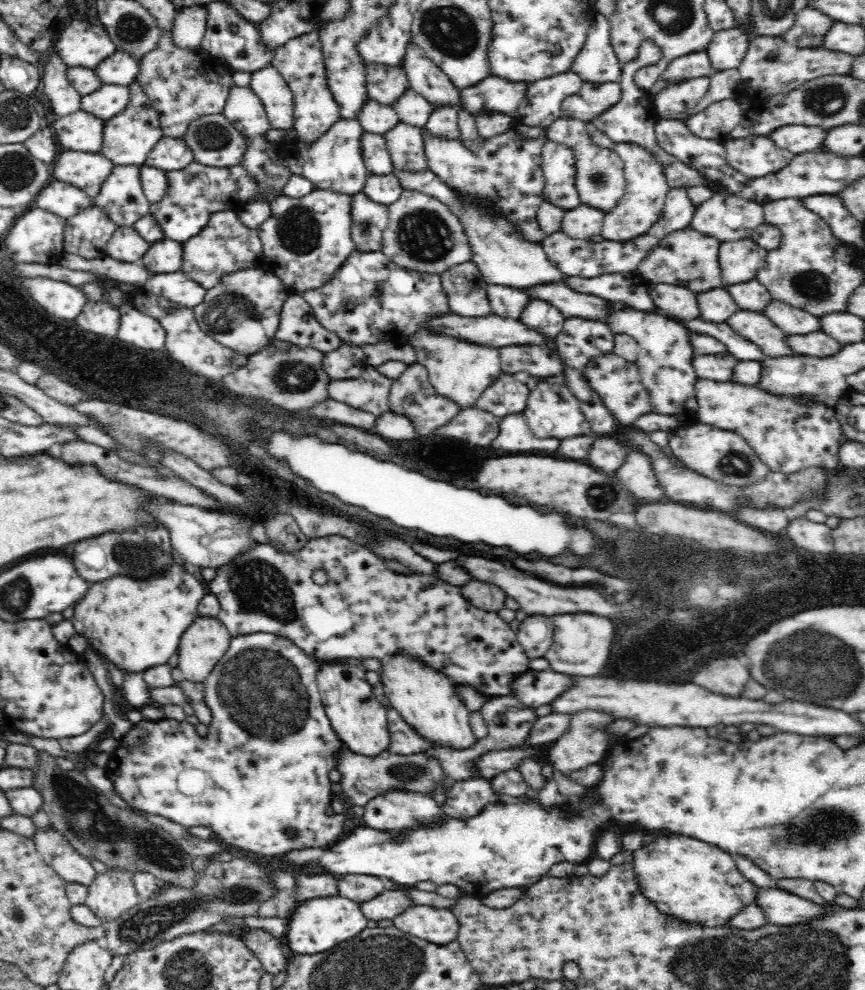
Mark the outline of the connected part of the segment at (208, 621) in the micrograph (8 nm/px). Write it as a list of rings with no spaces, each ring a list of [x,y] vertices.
[[[198,615],[178,643],[178,666],[189,682],[203,683],[230,648],[230,631],[217,619]]]

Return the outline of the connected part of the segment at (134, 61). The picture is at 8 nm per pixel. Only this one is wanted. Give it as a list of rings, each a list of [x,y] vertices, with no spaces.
[[[118,49],[112,56],[102,60],[93,71],[102,79],[104,85],[129,85],[137,80],[140,62],[140,57]]]

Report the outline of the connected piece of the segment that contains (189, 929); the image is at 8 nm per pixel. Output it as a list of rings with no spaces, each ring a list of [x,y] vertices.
[[[215,857],[198,877],[194,888],[188,890],[181,886],[168,886],[158,897],[142,900],[122,916],[104,923],[107,949],[113,957],[127,955],[156,948],[160,943],[183,935],[206,931],[213,924],[224,922],[228,916],[255,916],[260,903],[274,893],[269,878],[256,863],[242,858],[224,862]]]

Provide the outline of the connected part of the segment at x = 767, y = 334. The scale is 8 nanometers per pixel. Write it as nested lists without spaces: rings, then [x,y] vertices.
[[[740,310],[734,316],[730,316],[730,320],[726,320],[726,322],[738,334],[756,346],[760,346],[760,350],[770,358],[796,356],[794,350],[786,344],[786,334],[778,326],[774,326],[774,322],[770,322],[766,316],[762,316],[758,312]]]

